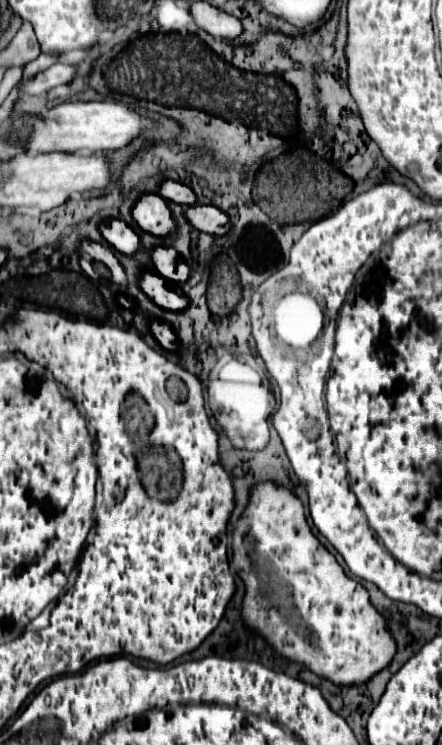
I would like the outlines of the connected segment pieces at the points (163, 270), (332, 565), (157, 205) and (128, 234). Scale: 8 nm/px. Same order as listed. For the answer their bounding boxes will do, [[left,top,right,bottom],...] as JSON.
[[151,246,191,284],[233,482,395,684],[133,194,177,238],[99,220,139,256]]

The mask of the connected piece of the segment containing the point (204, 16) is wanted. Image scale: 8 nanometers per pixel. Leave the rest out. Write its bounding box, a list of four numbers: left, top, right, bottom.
[191,2,243,40]

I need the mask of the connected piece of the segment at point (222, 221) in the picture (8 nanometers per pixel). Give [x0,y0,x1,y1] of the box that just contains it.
[185,206,233,236]

